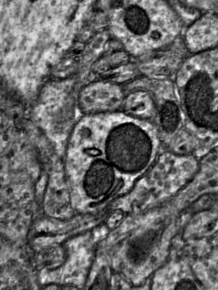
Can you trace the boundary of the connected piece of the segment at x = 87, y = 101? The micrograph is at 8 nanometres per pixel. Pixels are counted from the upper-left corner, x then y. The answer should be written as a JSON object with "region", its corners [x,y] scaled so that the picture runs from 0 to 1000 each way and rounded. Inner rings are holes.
{"region":[[[431,269],[362,314],[358,372],[385,393],[550,379],[573,328],[564,293]]]}

